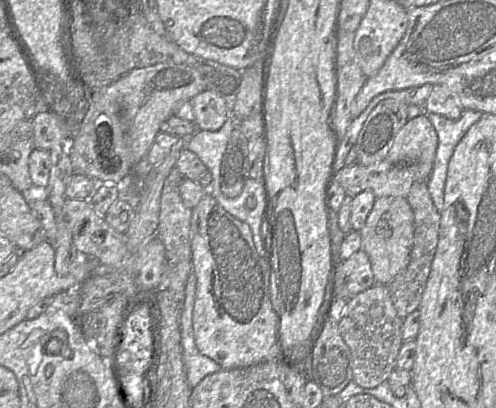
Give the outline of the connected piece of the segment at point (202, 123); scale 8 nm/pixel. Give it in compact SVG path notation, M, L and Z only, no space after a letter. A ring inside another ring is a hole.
M205 89L190 101L198 129L217 131L223 126L228 117L228 110L225 101L219 95Z

